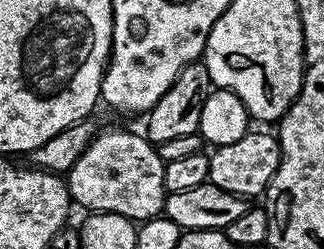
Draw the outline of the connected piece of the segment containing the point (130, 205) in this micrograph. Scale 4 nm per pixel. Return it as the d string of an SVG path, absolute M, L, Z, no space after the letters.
M100 131L91 144L77 158L77 162L66 173L67 189L71 191L72 201L79 204L88 213L108 212L121 214L133 222L152 220L163 212L163 203L167 200L168 190L165 186L165 161L159 157L159 149L147 139L146 135L135 132Z

